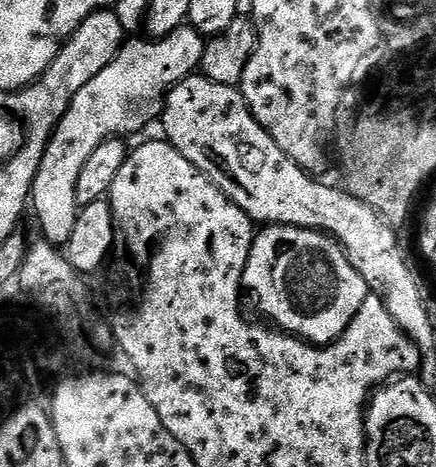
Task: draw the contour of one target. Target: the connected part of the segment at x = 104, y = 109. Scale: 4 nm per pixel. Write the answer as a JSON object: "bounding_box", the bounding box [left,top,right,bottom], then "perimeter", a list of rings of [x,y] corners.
{"bounding_box":[28,24,207,248],"perimeter":[[[183,24],[168,38],[145,41],[127,41],[122,51],[112,60],[112,64],[108,64],[108,68],[104,68],[100,76],[95,76],[88,84],[84,84],[84,88],[80,88],[80,92],[76,92],[68,112],[64,112],[54,135],[50,137],[50,143],[46,146],[44,156],[40,160],[40,168],[30,189],[28,202],[32,210],[34,206],[38,226],[43,232],[41,235],[54,246],[64,248],[68,240],[72,240],[72,228],[76,228],[80,209],[76,200],[76,180],[80,180],[80,168],[88,164],[88,156],[92,156],[92,152],[96,152],[96,148],[100,148],[100,144],[104,144],[110,138],[138,134],[153,118],[154,121],[161,119],[162,109],[166,106],[166,95],[201,67],[207,44],[207,39],[189,24]]]}

